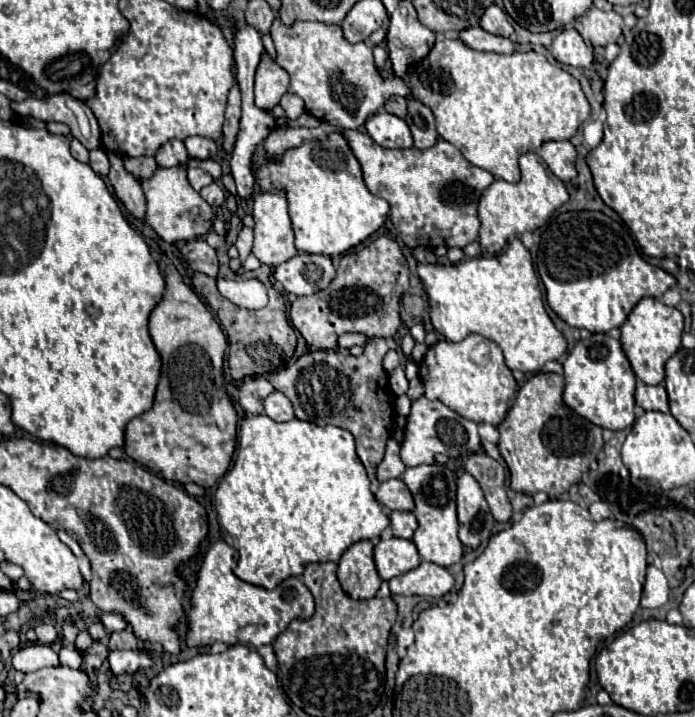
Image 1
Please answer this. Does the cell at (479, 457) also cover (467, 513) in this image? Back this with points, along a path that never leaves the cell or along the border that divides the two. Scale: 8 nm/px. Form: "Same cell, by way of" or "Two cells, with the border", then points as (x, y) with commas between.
Two cells, with the border (463, 471), (471, 474), (482, 487), (495, 522)

